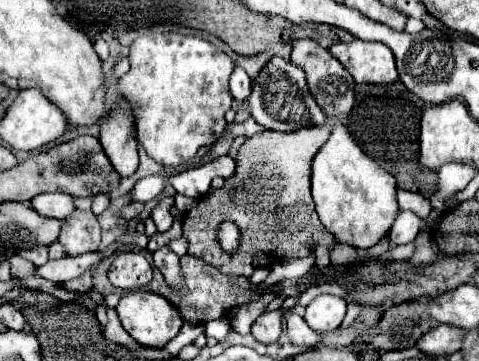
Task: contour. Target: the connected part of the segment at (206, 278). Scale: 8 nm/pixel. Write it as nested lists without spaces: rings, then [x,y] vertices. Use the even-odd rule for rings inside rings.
[[[191,255],[183,257],[181,269],[183,269],[183,277],[185,277],[183,291],[173,289],[161,277],[161,295],[167,297],[181,311],[181,315],[183,315],[185,321],[191,321],[191,323],[209,323],[213,319],[225,317],[231,307],[243,305],[243,303],[251,303],[251,301],[257,301],[261,297],[261,293],[257,291],[257,285],[251,285],[249,279],[223,275],[219,269],[215,269],[215,267],[203,263],[201,259],[195,259]]]

